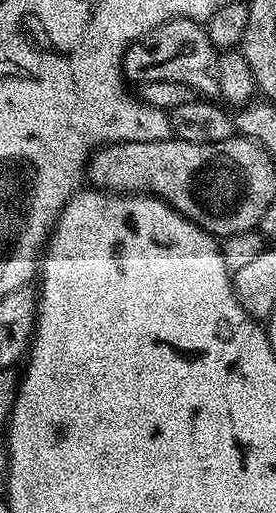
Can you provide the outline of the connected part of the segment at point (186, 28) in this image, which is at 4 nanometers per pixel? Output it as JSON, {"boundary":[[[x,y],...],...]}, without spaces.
{"boundary":[[[170,20],[127,47],[127,53],[123,55],[123,75],[128,81],[139,84],[181,82],[195,89],[196,93],[215,94],[219,90],[219,57],[220,53],[213,46],[202,23],[194,20]]]}

